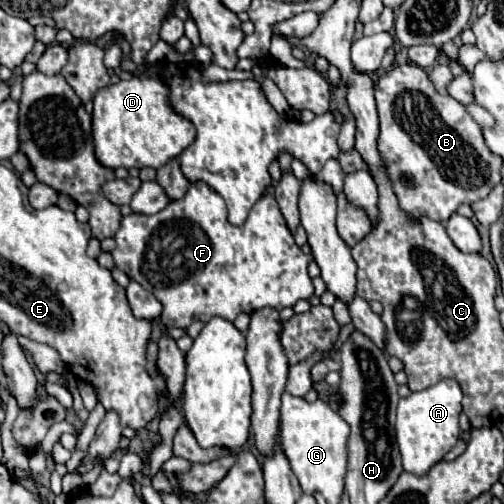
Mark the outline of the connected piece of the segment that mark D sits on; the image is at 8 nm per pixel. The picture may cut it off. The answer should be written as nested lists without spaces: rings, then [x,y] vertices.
[[[133,77],[97,91],[93,99],[93,143],[101,165],[109,169],[159,169],[195,141],[195,127],[171,109],[167,93],[167,85],[155,77]]]

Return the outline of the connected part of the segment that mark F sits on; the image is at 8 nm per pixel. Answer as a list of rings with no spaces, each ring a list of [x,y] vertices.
[[[201,181],[193,183],[183,199],[171,201],[155,215],[131,213],[129,217],[123,217],[115,241],[117,247],[111,251],[115,265],[127,273],[131,281],[137,281],[159,299],[163,305],[161,323],[167,329],[187,329],[195,319],[207,323],[211,317],[233,321],[239,313],[253,313],[263,307],[281,311],[293,307],[299,299],[309,299],[313,295],[313,283],[307,273],[307,265],[313,257],[297,247],[273,197],[273,187],[269,187],[269,195],[253,205],[247,221],[237,227],[227,221],[225,201],[209,185]]]

